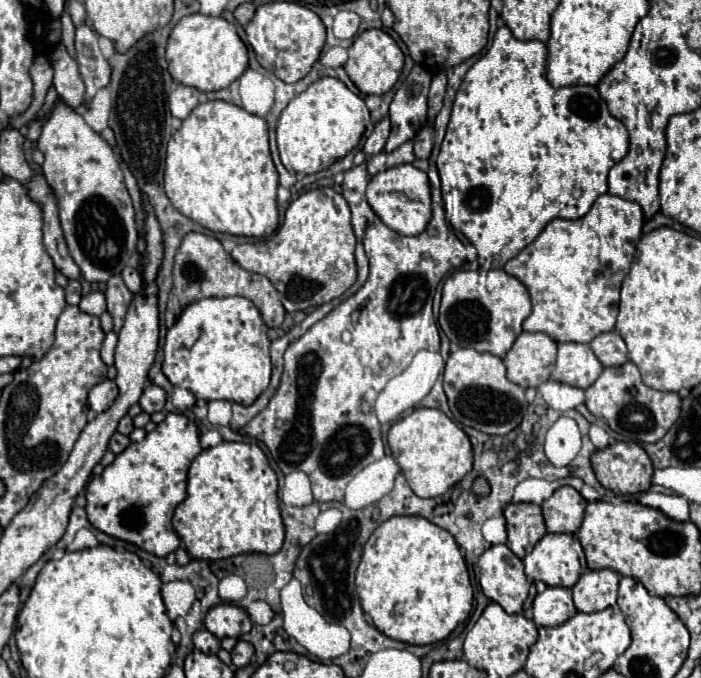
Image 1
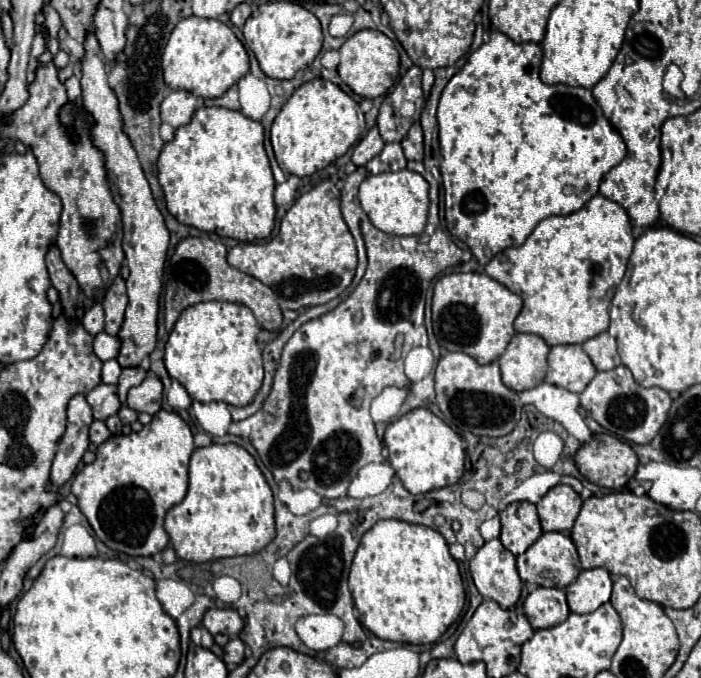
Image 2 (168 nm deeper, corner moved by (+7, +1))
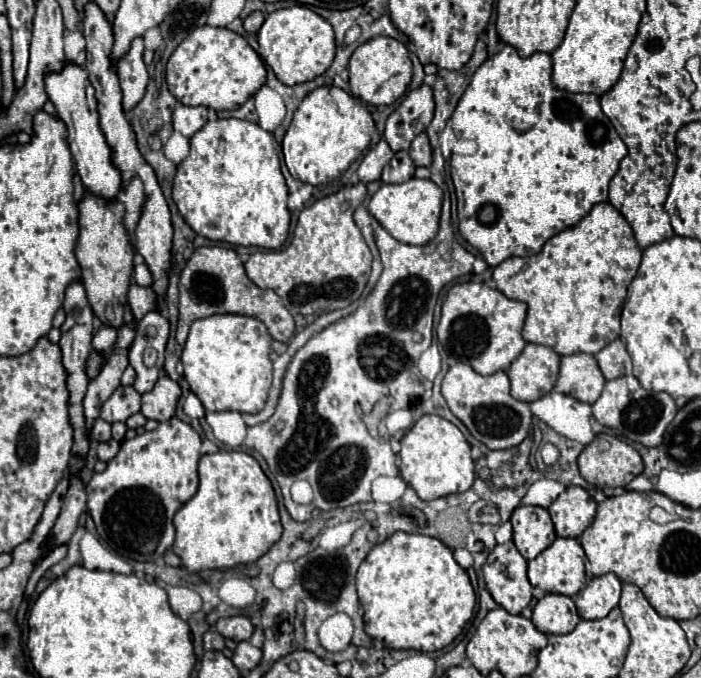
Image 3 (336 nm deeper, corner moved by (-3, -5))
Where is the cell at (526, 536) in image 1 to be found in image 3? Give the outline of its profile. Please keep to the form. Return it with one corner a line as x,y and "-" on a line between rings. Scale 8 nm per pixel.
518,506
510,522
514,528
512,540
526,560
534,560
556,540
550,514
540,506

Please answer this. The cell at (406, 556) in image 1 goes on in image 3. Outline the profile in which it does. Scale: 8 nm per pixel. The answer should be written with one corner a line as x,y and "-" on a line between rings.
396,532
382,544
376,544
356,575
356,590
364,608
366,632
370,638
382,640
388,648
434,652
446,648
473,618
477,595
466,570
454,560
454,552
438,538
410,532

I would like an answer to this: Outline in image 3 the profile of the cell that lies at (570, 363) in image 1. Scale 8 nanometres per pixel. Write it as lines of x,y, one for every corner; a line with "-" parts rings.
584,352
562,356
560,376
558,376
554,390
592,404
598,400
604,384
606,384
606,380
604,380
594,356
584,354

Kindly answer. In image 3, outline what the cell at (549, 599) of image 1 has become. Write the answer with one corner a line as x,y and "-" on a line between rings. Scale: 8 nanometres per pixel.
546,594
534,606
532,622
544,634
568,634
576,628
580,616
570,596

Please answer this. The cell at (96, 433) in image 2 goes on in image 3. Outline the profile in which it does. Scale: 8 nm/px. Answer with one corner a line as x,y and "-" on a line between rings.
98,418
98,420
94,422
94,428
92,428
92,438
98,440
98,442
108,442
108,440
112,438
112,434
110,434
110,424

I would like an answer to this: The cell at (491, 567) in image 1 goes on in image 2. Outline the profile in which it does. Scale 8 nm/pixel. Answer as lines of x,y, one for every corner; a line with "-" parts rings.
498,538
488,540
470,560
470,574
478,592
502,608
512,608
522,592
516,558

